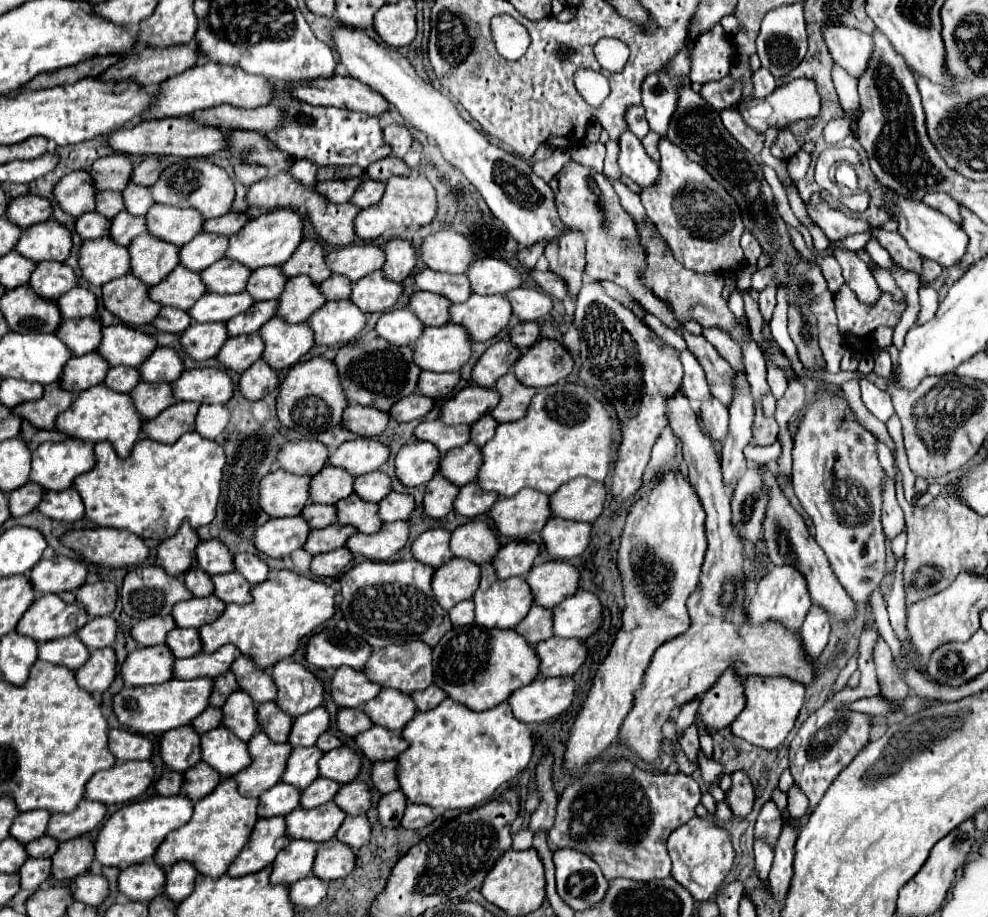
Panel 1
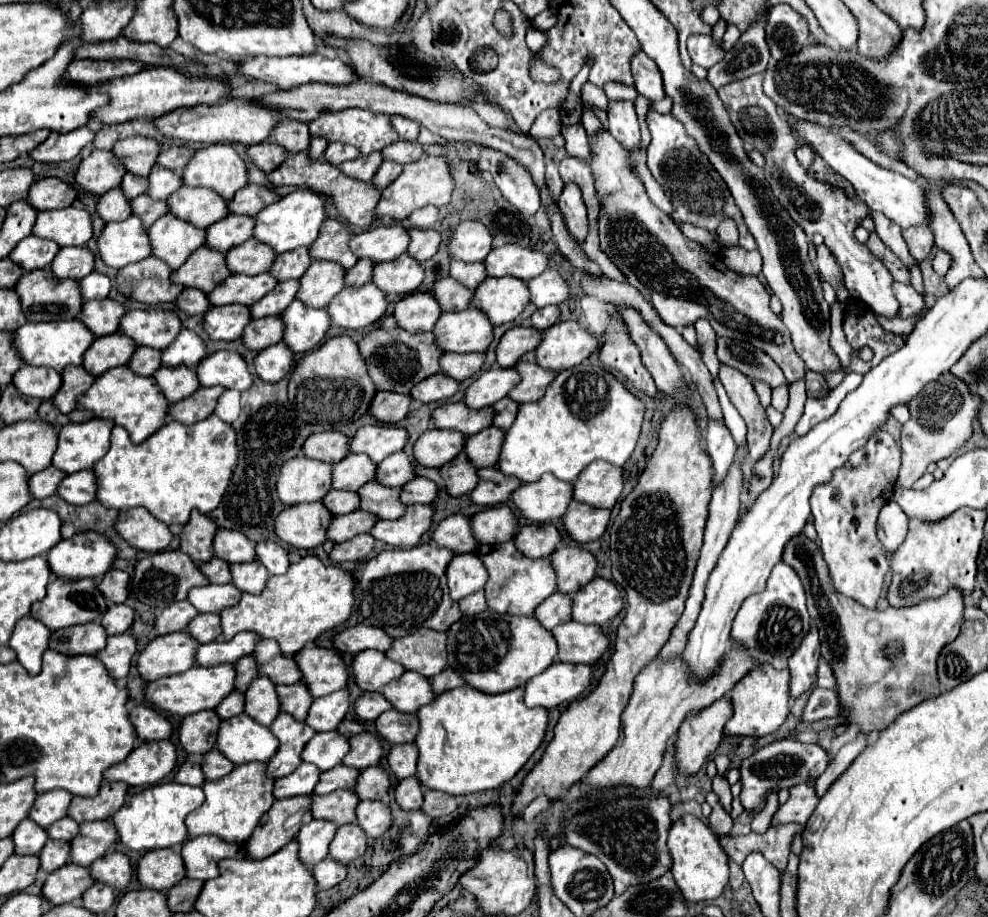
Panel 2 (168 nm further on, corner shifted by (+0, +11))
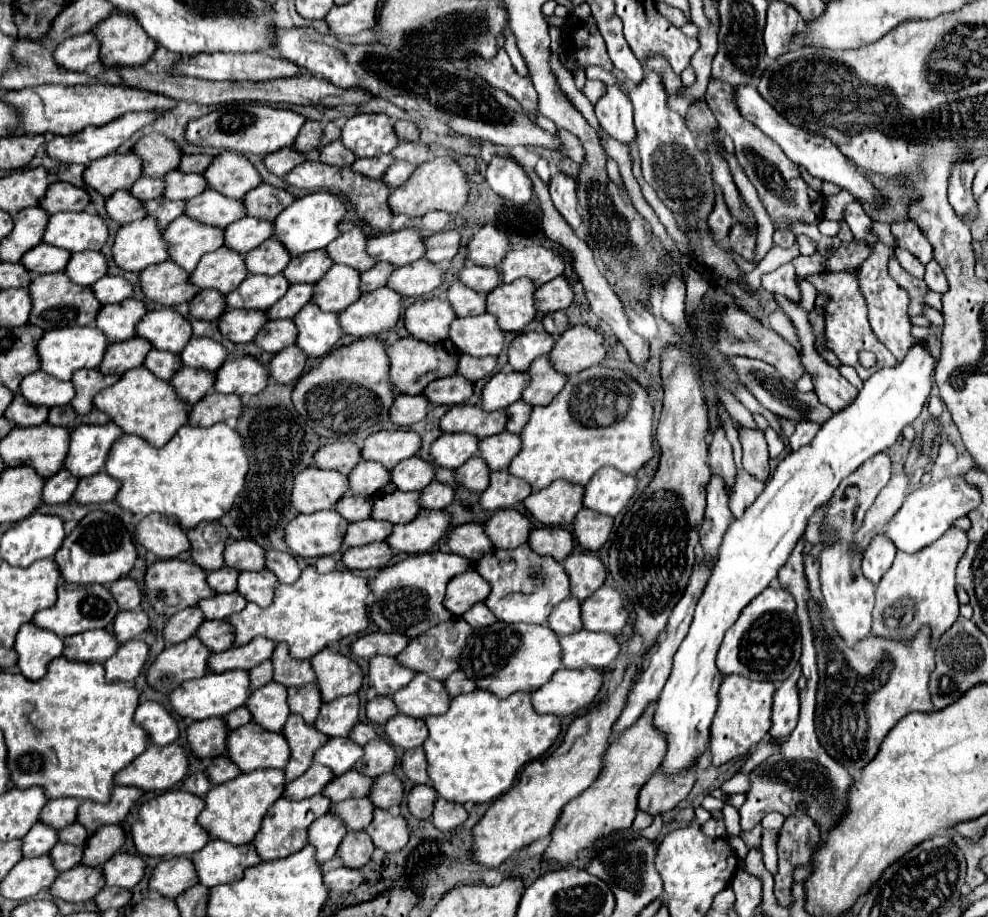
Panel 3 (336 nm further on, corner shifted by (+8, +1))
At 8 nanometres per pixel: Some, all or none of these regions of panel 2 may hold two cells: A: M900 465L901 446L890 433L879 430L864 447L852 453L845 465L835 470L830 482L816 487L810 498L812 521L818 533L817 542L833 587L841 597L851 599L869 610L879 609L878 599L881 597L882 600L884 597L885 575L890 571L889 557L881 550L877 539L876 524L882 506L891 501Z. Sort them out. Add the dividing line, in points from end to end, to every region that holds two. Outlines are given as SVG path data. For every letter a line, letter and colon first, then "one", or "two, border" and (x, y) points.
A: one

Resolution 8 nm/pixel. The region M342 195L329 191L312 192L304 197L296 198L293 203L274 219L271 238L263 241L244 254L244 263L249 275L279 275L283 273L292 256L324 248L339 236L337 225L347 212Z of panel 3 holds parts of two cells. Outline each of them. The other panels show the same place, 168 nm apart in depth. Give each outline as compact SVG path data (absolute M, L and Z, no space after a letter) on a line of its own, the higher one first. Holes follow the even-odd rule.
M323 190L296 198L274 219L271 238L280 242L291 256L324 250L327 245L331 244L331 241L335 241L336 237L339 236L337 225L341 223L347 212L343 202L342 195Z
M268 238L244 254L244 263L249 275L279 275L283 273L292 256L275 239Z

